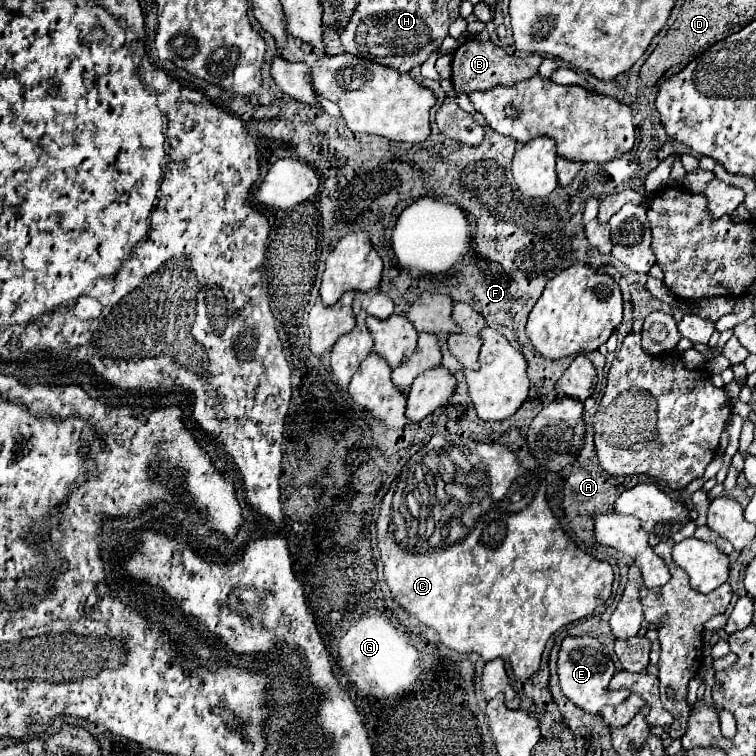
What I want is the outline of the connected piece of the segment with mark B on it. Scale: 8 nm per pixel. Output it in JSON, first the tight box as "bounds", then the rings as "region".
{"bounds":[452,37,542,93],"region":[[[472,37],[466,43],[462,43],[452,55],[452,83],[458,93],[484,91],[484,89],[492,89],[496,85],[514,85],[516,81],[528,79],[534,73],[538,73],[540,63],[542,63],[540,55],[514,57],[514,55],[508,55],[502,47],[494,45],[492,41],[480,41],[480,39]]]}

